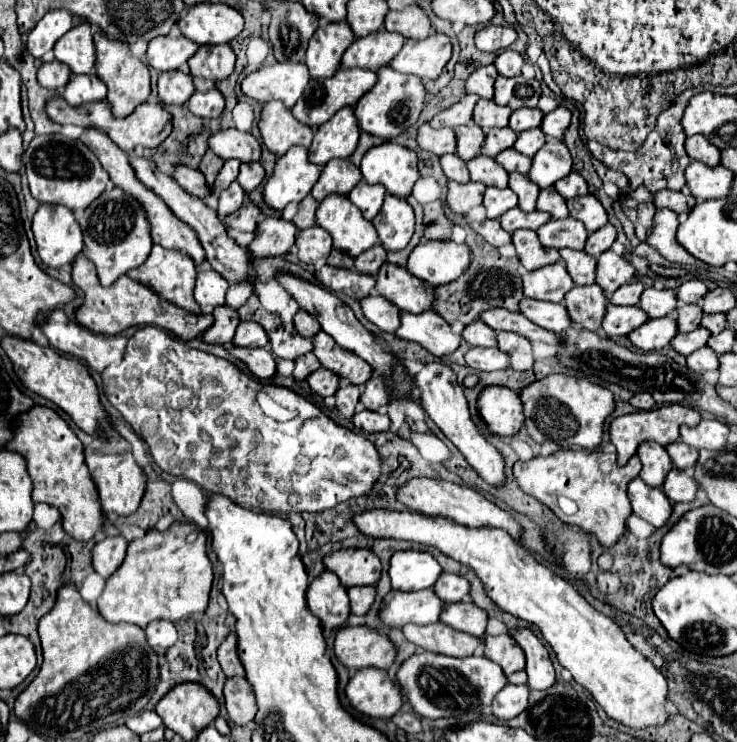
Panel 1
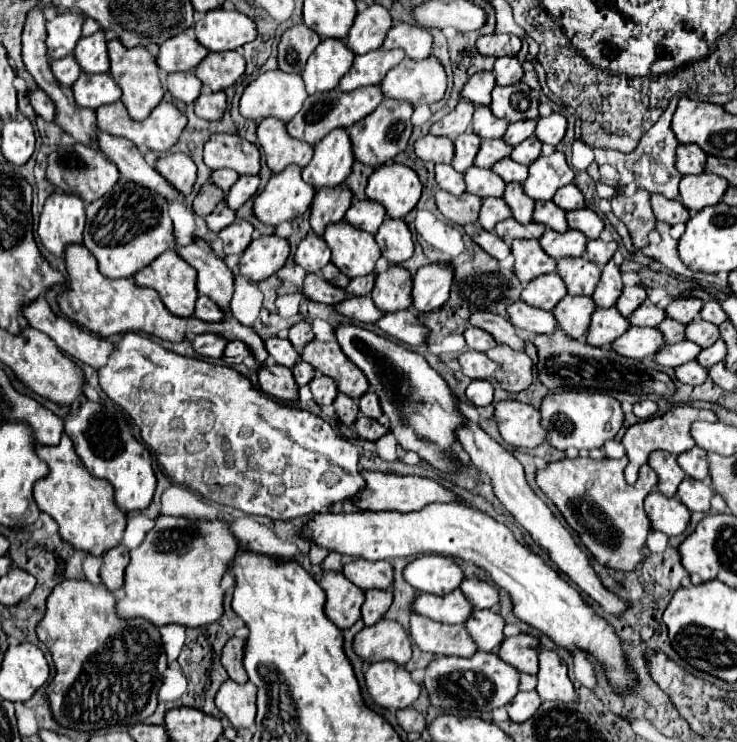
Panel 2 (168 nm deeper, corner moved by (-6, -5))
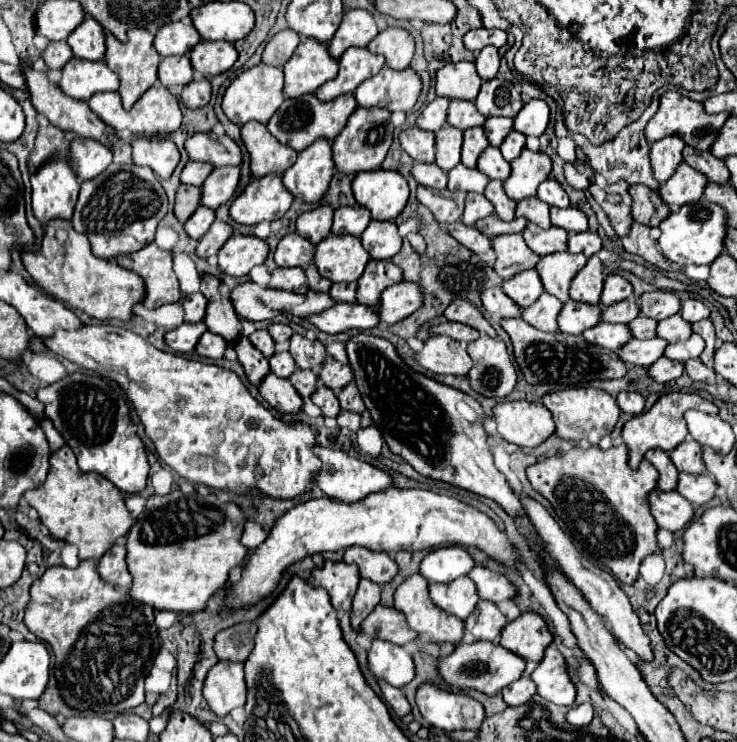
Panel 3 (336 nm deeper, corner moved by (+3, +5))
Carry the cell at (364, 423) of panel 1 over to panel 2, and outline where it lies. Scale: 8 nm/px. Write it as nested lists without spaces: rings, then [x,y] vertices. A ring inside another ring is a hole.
[[[359,415],[357,421],[355,421],[355,431],[361,439],[367,439],[367,441],[377,441],[381,435],[387,433],[387,427],[385,425],[379,425],[375,419],[367,419],[365,415]]]

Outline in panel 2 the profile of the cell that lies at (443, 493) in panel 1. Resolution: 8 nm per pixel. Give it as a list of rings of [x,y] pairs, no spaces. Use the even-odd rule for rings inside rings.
[[[361,471],[363,479],[365,479],[365,489],[355,495],[351,501],[355,507],[359,507],[361,511],[401,511],[401,513],[409,513],[409,511],[417,511],[429,503],[441,501],[441,503],[449,503],[449,501],[457,501],[457,497],[443,489],[441,485],[437,485],[431,479],[425,477],[399,477],[399,475],[391,475],[391,473],[381,473],[381,471]]]

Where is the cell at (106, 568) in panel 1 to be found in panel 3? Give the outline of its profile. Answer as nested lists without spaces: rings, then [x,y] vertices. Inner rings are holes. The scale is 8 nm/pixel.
[[[112,545],[98,561],[98,573],[100,577],[106,581],[106,583],[112,583],[112,585],[122,585],[124,589],[130,587],[132,583],[132,577],[126,569],[126,547],[122,545]]]

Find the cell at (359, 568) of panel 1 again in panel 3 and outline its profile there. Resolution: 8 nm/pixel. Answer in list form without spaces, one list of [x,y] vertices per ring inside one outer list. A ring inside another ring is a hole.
[[[350,547],[344,553],[346,563],[354,563],[360,567],[360,575],[368,581],[374,581],[378,585],[384,585],[394,579],[398,573],[398,565],[394,559],[390,559],[388,553],[374,553],[370,549],[358,549]]]

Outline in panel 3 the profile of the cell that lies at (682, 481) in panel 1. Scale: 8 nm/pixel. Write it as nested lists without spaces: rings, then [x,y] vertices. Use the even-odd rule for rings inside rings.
[[[680,473],[678,475],[678,487],[676,491],[686,497],[694,507],[698,505],[704,505],[708,503],[712,497],[714,497],[714,491],[716,491],[716,481],[702,473],[702,475],[686,475],[686,473]]]

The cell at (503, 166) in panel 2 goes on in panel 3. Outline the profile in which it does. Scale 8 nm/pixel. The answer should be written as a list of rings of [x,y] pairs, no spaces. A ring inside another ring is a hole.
[[[486,147],[486,151],[482,151],[478,159],[478,169],[490,179],[506,181],[510,177],[510,163],[502,157],[498,147]]]

